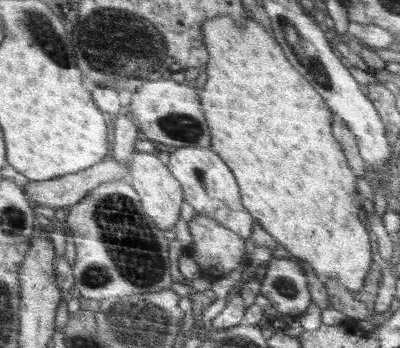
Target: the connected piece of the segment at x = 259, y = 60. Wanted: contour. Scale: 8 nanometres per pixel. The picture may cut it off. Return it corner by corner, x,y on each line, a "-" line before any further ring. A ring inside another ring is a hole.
227,16
211,18
210,24
206,24
206,44
210,44
210,64
206,63
206,71
200,81
200,101
205,113
210,136
212,137
210,147
232,169
239,186
239,191
241,192
241,200
248,211
256,217
259,225
268,234
271,234
278,243
282,244
284,249
288,250
292,256
297,257
298,260
307,262
314,269
314,274
316,274
316,277
318,277
318,280
322,284
326,284
326,282
338,282
350,294
356,294
356,292
360,292
362,289
364,276
370,272
370,264
372,264
370,238
368,238
368,230
364,230
364,224
358,218
358,212
360,212
360,202
358,200
360,198
354,192
356,190
356,176
348,168
340,144
332,138
332,114
328,110
325,99
293,67
291,61
285,56
281,45
277,43
276,38
265,28
265,25
260,24
251,16
249,23
244,23
243,26
245,27
239,27
233,18

